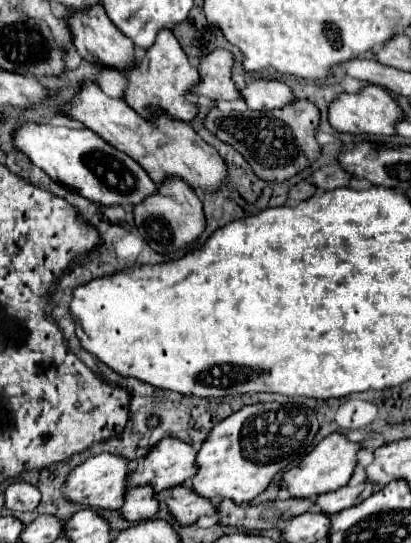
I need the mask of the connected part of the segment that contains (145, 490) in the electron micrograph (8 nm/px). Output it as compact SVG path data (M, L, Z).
M136 486L128 488L124 496L124 504L120 514L128 522L140 522L152 518L158 512L158 502L154 500L154 490L150 486Z

